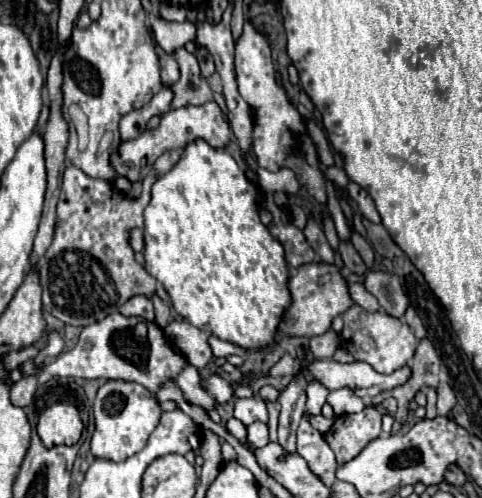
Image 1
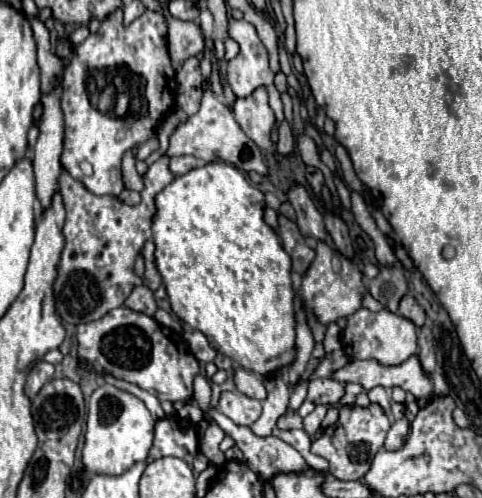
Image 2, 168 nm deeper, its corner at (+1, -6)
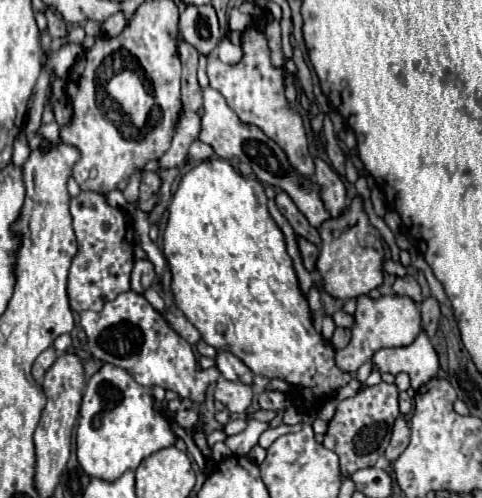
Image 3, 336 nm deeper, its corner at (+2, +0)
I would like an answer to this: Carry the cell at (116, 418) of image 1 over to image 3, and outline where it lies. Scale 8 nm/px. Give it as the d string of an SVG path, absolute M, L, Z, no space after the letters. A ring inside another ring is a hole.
M111 364L91 376L83 392L77 426L77 458L85 474L113 482L125 470L135 470L143 458L173 444L175 436L169 420L153 406L145 386L137 384L123 368L113 368Z

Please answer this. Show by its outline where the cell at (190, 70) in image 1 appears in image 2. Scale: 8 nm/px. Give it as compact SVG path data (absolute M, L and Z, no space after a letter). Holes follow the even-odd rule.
M196 56L188 58L178 72L178 90L176 90L176 104L188 114L196 114L200 100L202 100L202 74L200 74L200 62Z

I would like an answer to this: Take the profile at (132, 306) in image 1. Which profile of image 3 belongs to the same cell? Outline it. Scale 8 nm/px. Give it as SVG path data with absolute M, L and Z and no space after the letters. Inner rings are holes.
M137 260L131 274L131 290L137 294L145 294L147 288L151 288L155 282L153 264L149 260Z

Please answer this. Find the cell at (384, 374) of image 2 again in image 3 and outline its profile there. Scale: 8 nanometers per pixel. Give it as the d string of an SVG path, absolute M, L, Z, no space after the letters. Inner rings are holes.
M425 332L417 336L417 340L405 348L381 348L371 358L373 370L399 374L405 372L411 378L413 390L429 382L439 372L439 360L429 344Z

